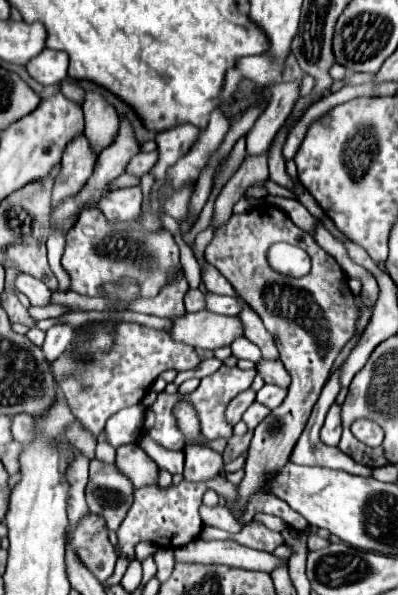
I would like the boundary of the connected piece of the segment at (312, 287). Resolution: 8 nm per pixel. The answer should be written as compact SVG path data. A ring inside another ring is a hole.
M267 202L253 206L249 212L233 214L225 226L217 228L211 244L205 248L205 258L231 282L237 296L241 296L259 314L267 332L275 338L279 360L291 376L289 394L283 404L271 410L269 416L255 428L247 452L245 476L237 486L237 496L233 500L235 510L245 512L251 496L263 492L271 476L289 462L291 450L309 420L311 408L327 382L337 354L355 332L359 312L353 304L347 276L337 260L323 252L313 236L297 228L283 210ZM275 242L291 242L293 246L303 248L311 258L311 272L305 278L289 278L273 270L269 266L267 252Z

